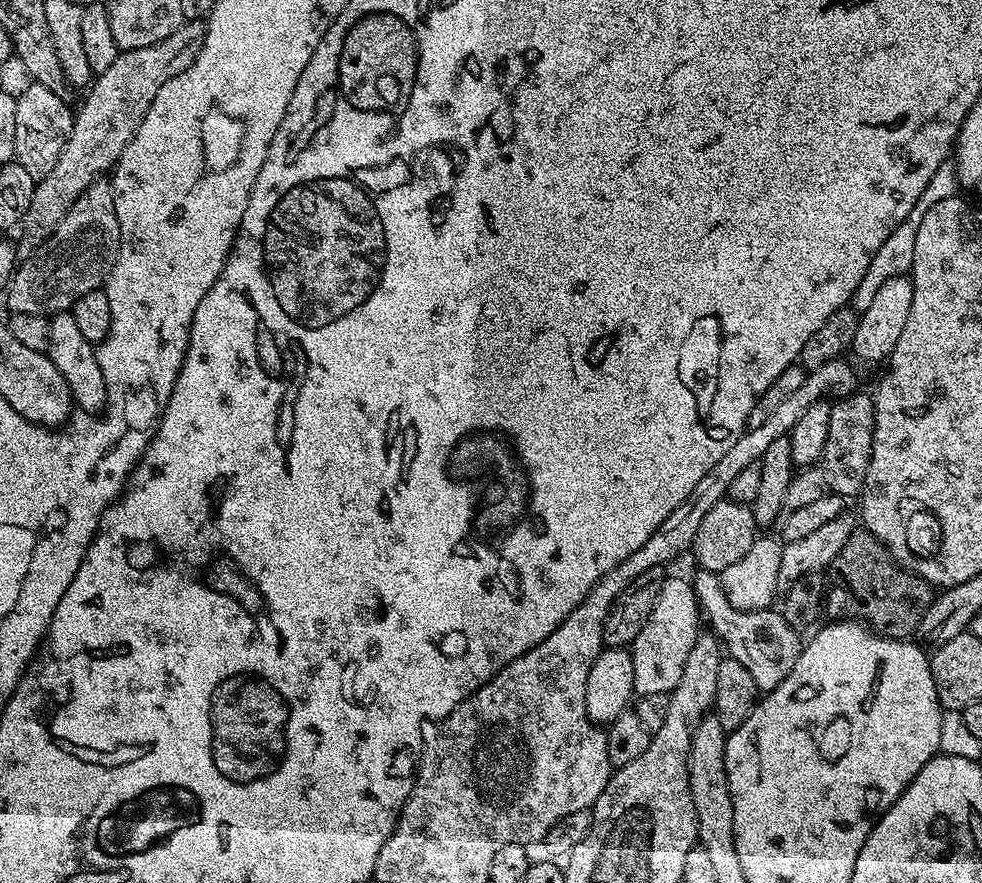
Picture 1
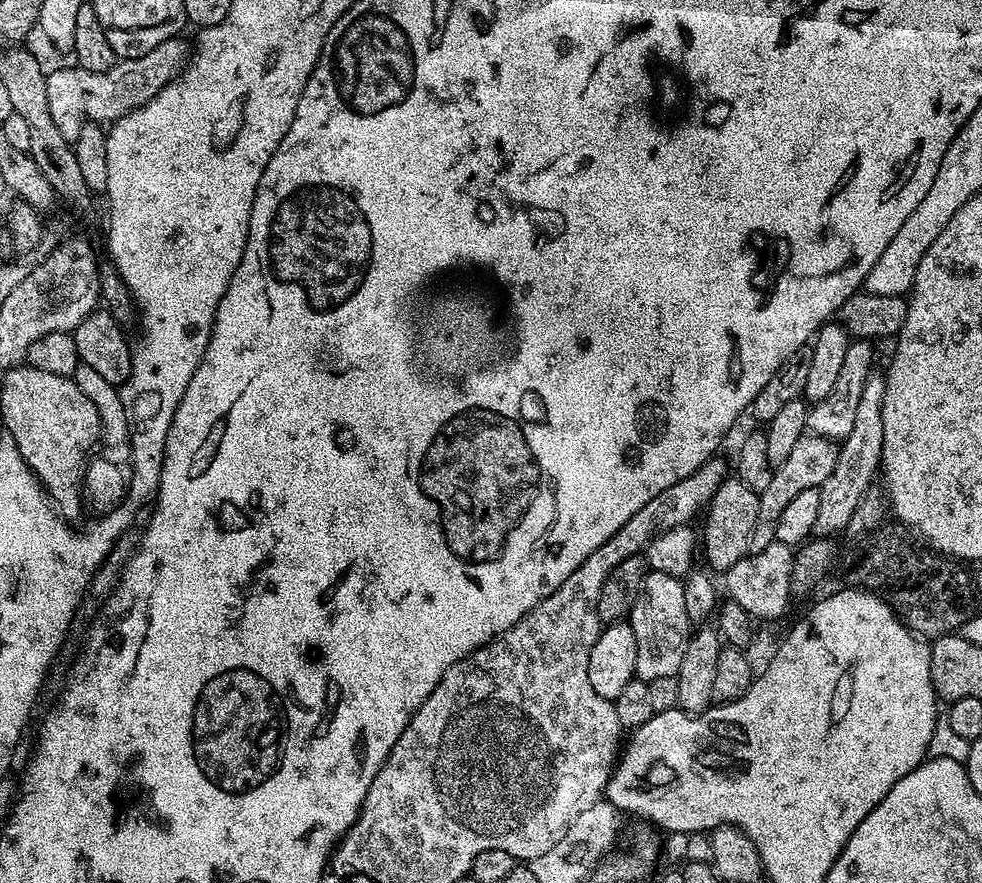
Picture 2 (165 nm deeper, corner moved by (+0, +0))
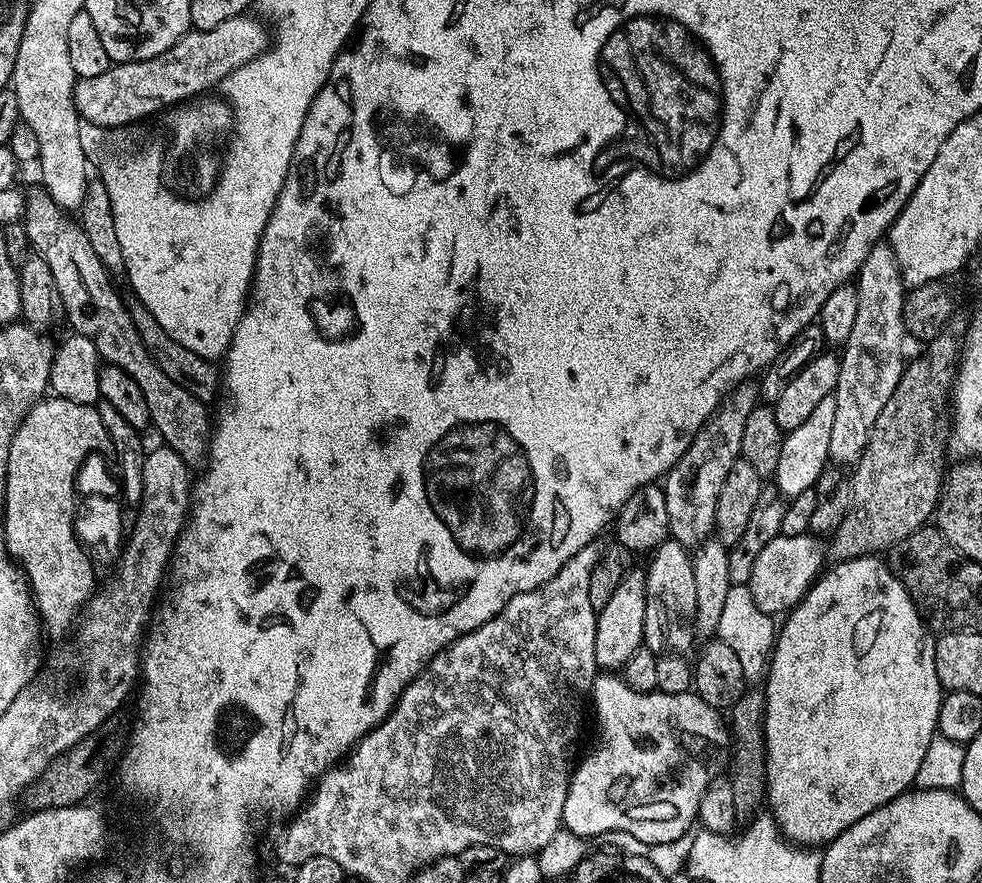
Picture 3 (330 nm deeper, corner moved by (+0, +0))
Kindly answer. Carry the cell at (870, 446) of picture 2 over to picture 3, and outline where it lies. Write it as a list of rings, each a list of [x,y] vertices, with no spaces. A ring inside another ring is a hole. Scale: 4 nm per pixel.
[[[887,242],[875,244],[866,254],[860,271],[854,277],[858,290],[858,314],[850,338],[839,353],[840,369],[836,383],[834,426],[830,433],[830,460],[833,465],[852,466],[866,448],[870,430],[877,421],[878,412],[890,401],[902,378],[904,358],[904,279],[898,270],[894,250]]]

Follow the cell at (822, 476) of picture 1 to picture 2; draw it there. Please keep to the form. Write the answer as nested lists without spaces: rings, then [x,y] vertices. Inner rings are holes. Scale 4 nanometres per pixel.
[[[806,434],[798,438],[794,445],[794,451],[786,457],[786,462],[775,465],[770,486],[766,490],[759,492],[758,502],[758,522],[754,522],[754,534],[750,534],[749,552],[766,550],[766,546],[776,543],[776,531],[778,530],[778,518],[782,510],[786,510],[786,505],[790,503],[797,494],[802,494],[802,490],[819,488],[830,478],[834,466],[838,462],[840,453],[837,441],[828,440],[824,436],[814,436]]]

